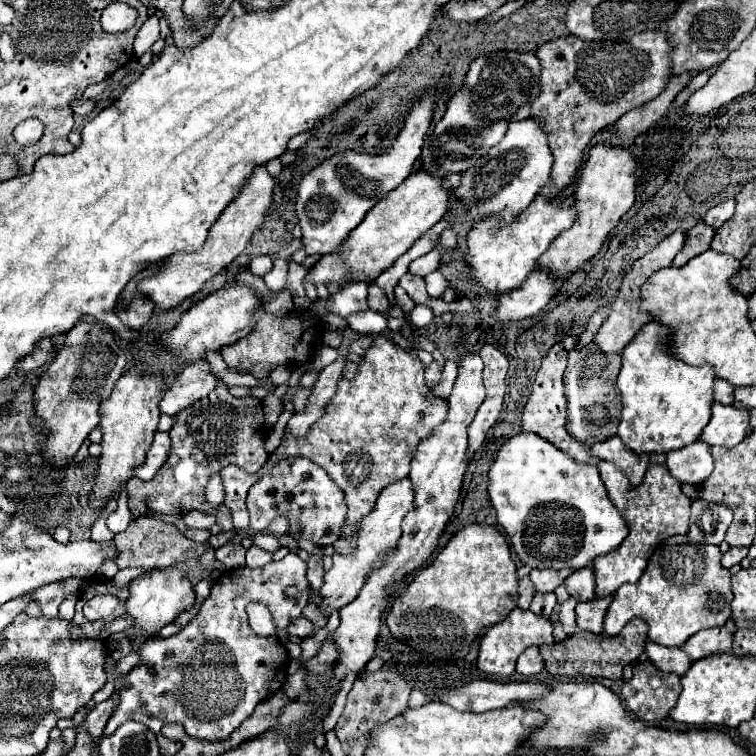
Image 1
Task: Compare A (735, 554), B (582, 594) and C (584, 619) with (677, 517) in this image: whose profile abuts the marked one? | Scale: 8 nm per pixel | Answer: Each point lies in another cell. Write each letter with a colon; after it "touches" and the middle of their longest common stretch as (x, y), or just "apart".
A: apart
B: touches (594, 581)
C: touches (603, 597)

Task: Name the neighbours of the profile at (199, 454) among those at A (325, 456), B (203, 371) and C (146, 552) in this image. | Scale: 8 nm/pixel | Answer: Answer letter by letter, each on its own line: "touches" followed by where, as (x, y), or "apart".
A: touches (243, 468)
B: touches (197, 400)
C: touches (142, 515)

